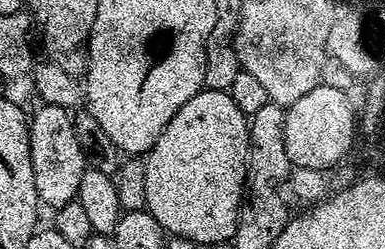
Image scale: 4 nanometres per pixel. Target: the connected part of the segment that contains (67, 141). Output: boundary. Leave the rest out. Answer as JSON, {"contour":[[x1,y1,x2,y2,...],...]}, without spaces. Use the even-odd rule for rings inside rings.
{"contour":[[42,104,37,114,32,114,29,123,29,146,31,167,35,171,35,191,42,206,50,205,56,211,77,199,79,179,87,168,85,149,81,137,73,126,74,114,63,106]]}

